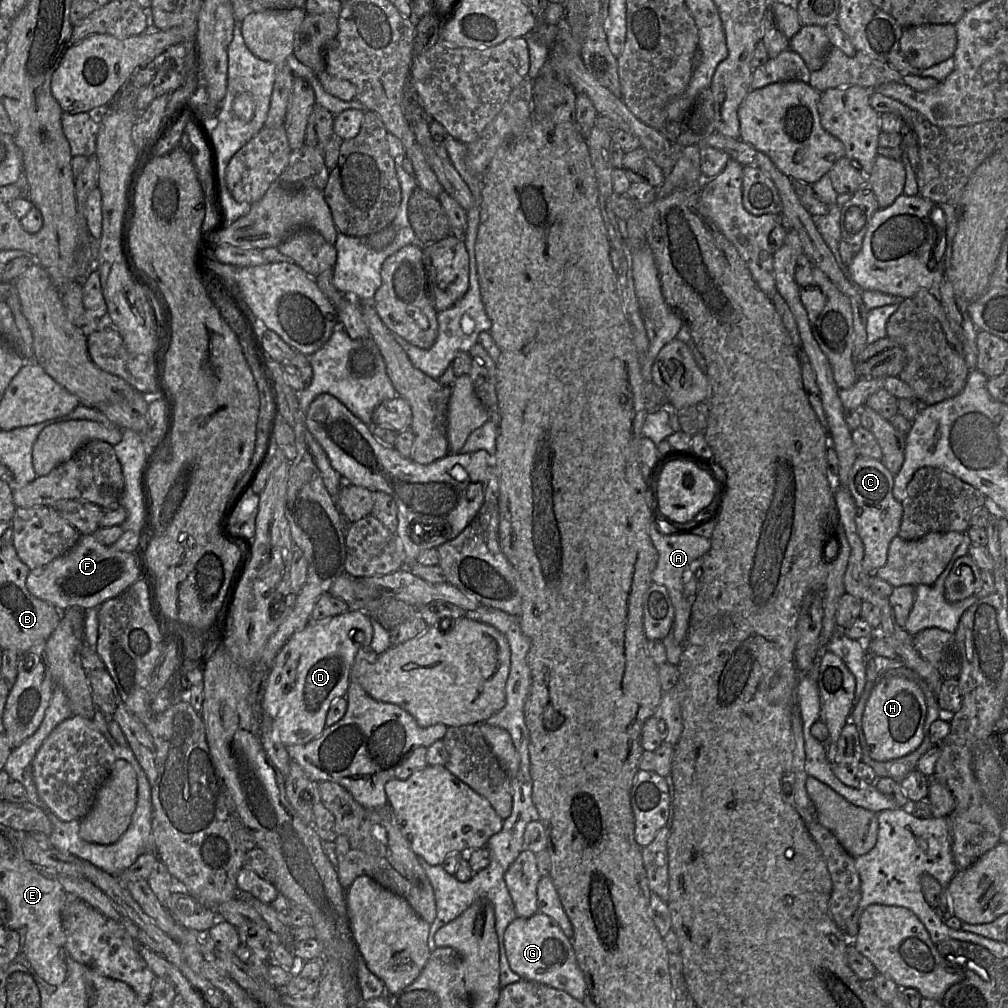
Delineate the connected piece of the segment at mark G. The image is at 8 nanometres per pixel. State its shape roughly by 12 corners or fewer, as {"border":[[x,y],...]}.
{"border":[[548,915],[504,932],[521,979],[579,1001],[586,981],[571,941]]}

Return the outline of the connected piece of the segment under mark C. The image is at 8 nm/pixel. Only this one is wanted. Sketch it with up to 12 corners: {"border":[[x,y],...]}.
{"border":[[857,456],[847,482],[864,545],[862,567],[882,568],[902,503],[881,460]]}

